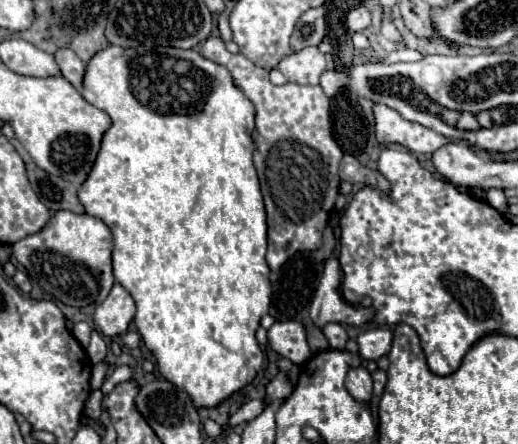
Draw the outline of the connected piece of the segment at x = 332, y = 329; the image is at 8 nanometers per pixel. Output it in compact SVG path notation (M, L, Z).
M331 322L331 324L323 326L321 330L323 330L323 334L325 334L325 338L329 340L329 346L331 346L333 350L343 350L343 348L345 348L347 332L345 332L345 328L343 328L341 324Z

